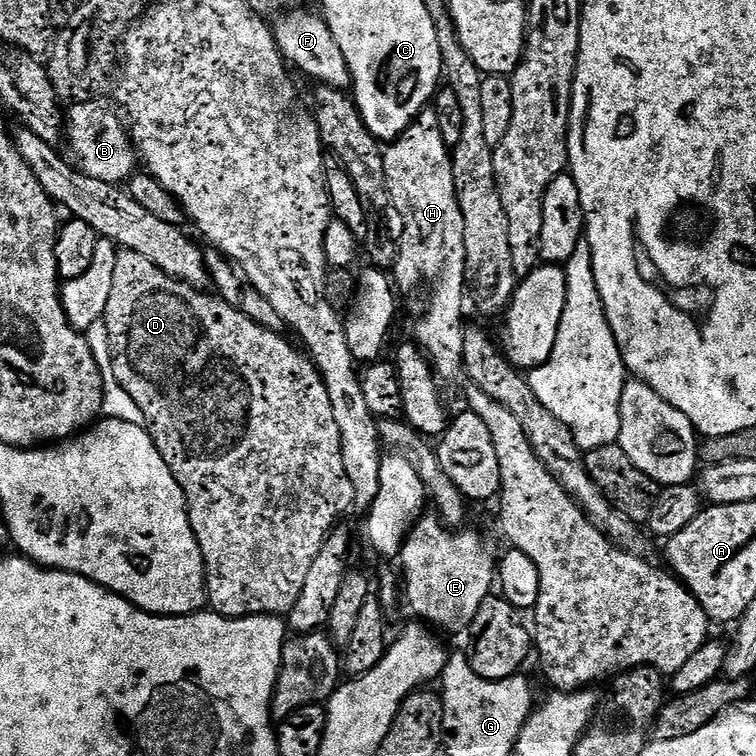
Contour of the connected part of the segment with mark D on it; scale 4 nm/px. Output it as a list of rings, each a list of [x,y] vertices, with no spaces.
[[[127,250],[117,251],[114,286],[110,289],[110,302],[106,302],[102,321],[110,334],[114,378],[120,383],[122,390],[126,390],[130,398],[134,398],[138,410],[142,410],[144,424],[152,435],[152,441],[158,446],[166,466],[170,466],[178,486],[182,486],[184,501],[188,504],[190,526],[204,559],[204,581],[208,584],[207,607],[220,616],[229,616],[232,620],[243,616],[284,618],[294,602],[298,602],[298,594],[302,594],[302,586],[306,582],[306,573],[310,571],[310,566],[314,566],[314,558],[318,558],[322,542],[326,542],[333,528],[337,527],[339,520],[336,519],[353,507],[354,489],[350,486],[342,464],[342,440],[339,438],[338,422],[334,422],[330,394],[326,394],[324,380],[311,356],[299,347],[296,349],[287,340],[287,335],[271,332],[258,326],[256,322],[250,322],[246,314],[221,300],[219,295],[207,296],[208,294],[207,291],[191,288],[189,284],[158,270],[158,266],[154,266],[150,258],[142,258],[142,254]]]

